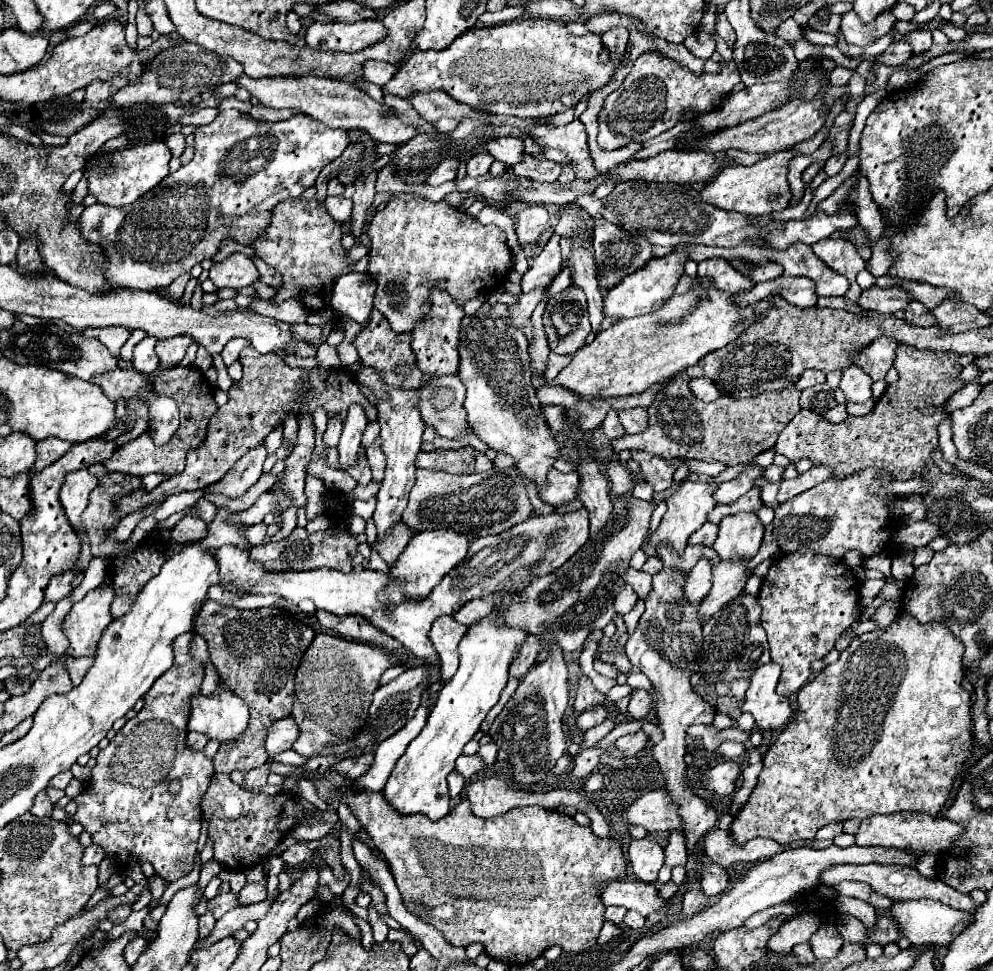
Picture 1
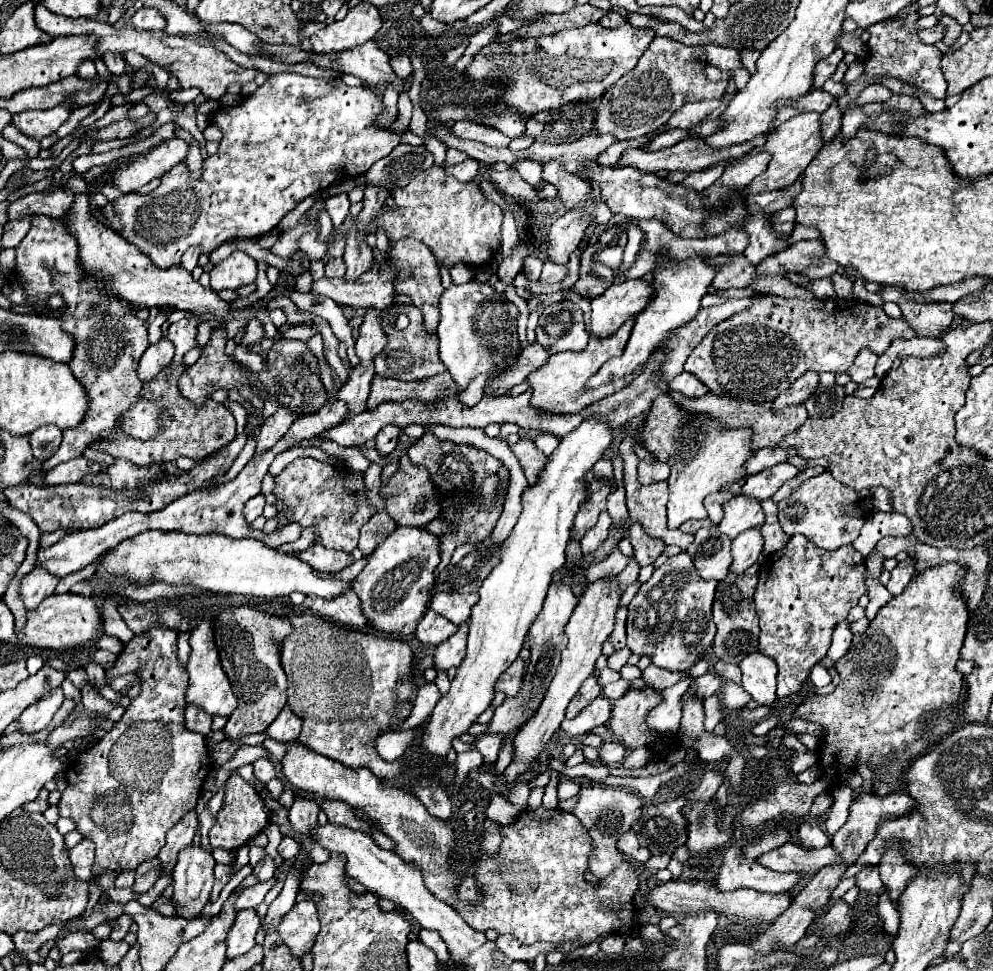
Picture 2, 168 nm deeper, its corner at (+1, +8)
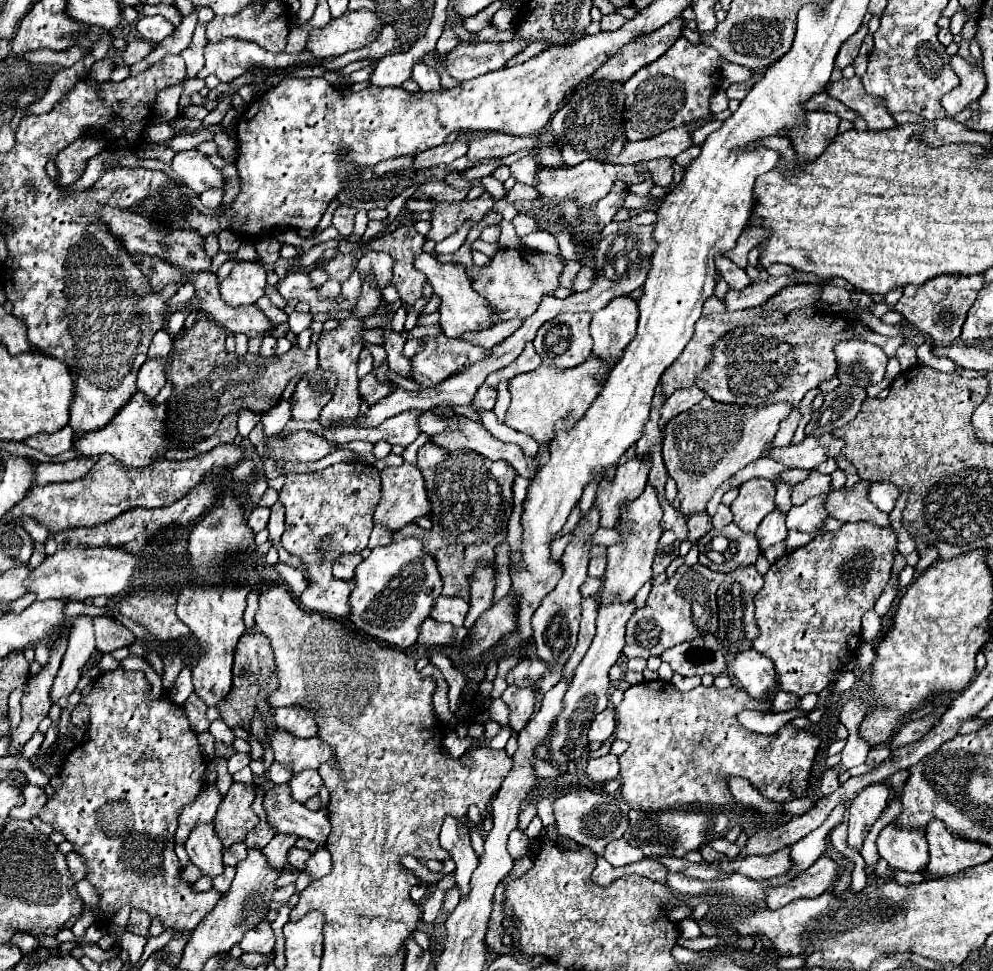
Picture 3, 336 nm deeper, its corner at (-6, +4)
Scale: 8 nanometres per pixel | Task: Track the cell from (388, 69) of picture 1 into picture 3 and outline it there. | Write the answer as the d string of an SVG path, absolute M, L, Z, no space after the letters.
M415 63L413 65L413 81L421 87L421 91L437 91L437 89L441 89L437 71L433 67L425 65L425 63Z

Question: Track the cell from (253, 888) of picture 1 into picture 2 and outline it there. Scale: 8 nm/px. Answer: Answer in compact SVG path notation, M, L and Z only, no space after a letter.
M266 853L258 865L254 865L254 875L260 877L260 881L268 881L274 877L274 871L276 871L276 863L274 859Z

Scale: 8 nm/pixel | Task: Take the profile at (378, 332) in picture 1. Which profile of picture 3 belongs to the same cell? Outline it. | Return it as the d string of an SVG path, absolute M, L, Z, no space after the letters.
M445 333L421 337L423 351L411 359L411 379L421 387L435 387L445 377L467 369L489 351L463 339L449 339Z

